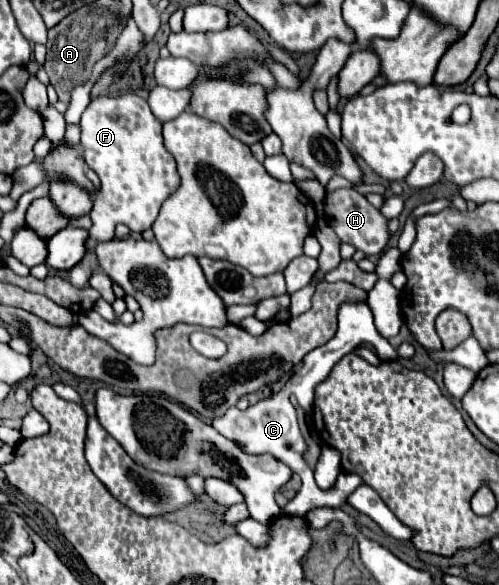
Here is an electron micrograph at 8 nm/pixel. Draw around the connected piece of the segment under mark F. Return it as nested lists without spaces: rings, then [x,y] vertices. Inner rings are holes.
[[[125,93],[115,97],[101,95],[93,99],[85,109],[79,125],[81,125],[81,145],[85,149],[85,161],[101,179],[101,191],[95,197],[91,209],[93,227],[89,229],[89,235],[97,241],[113,239],[113,231],[117,223],[127,225],[133,233],[139,235],[151,229],[155,217],[159,215],[163,199],[171,197],[171,193],[179,189],[179,173],[175,169],[175,159],[163,145],[161,121],[151,113],[145,99],[141,99],[135,93]]]

